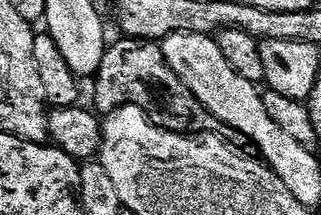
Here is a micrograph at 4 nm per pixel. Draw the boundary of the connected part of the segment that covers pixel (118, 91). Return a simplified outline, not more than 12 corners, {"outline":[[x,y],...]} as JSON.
{"outline":[[120,37],[94,76],[100,113],[151,108],[164,83],[172,115],[201,114],[151,39]]}

